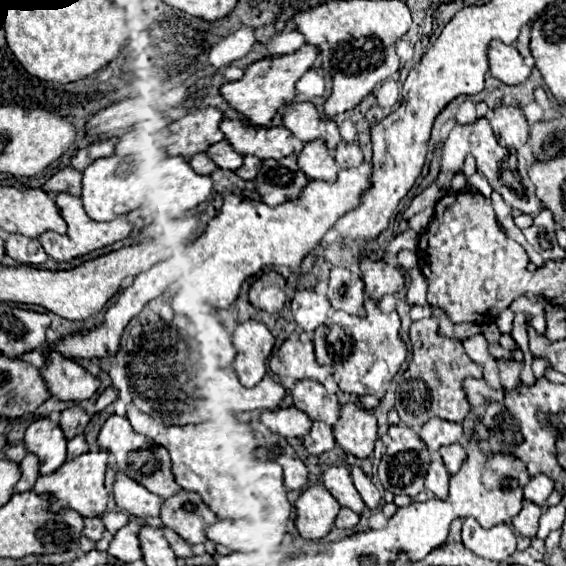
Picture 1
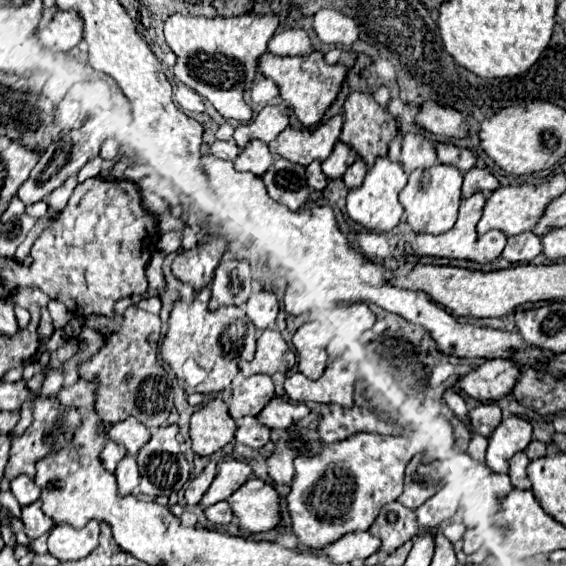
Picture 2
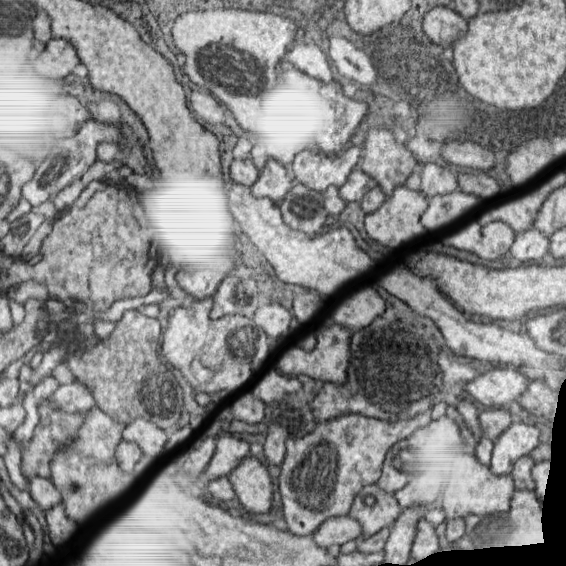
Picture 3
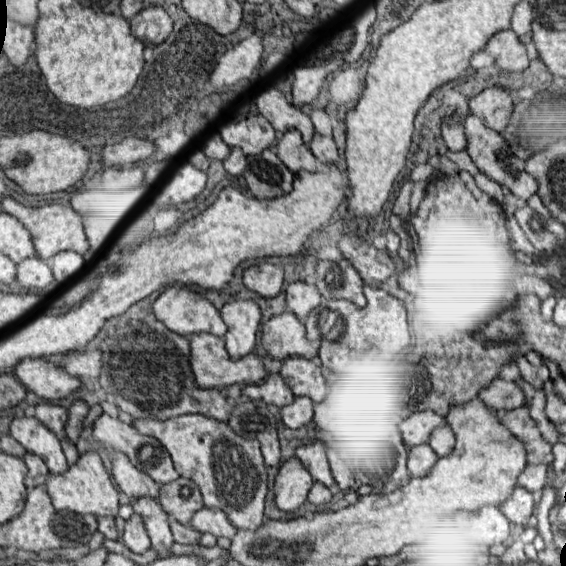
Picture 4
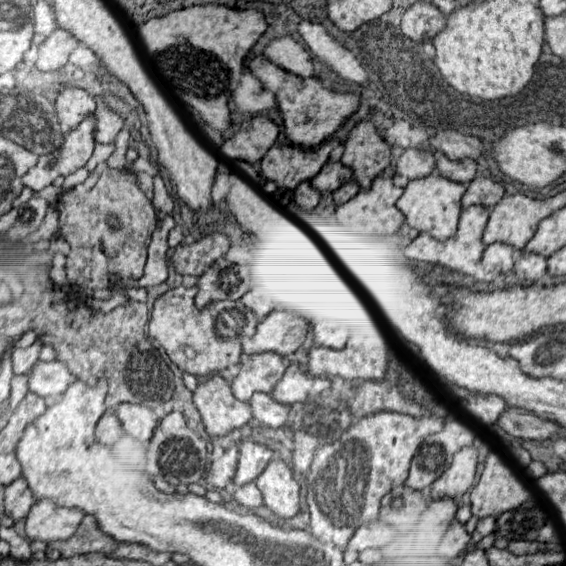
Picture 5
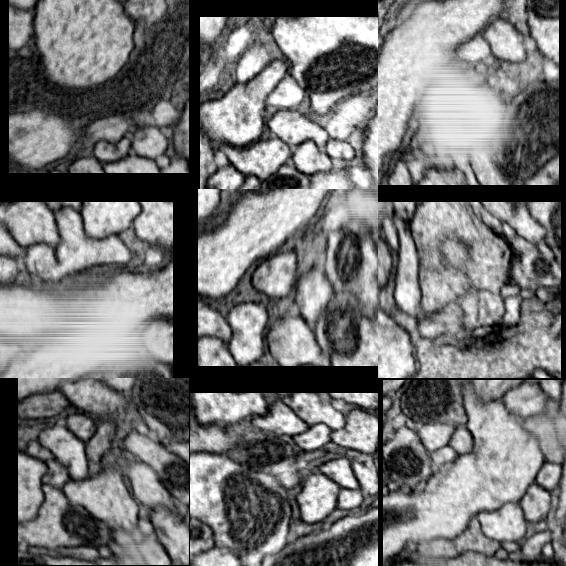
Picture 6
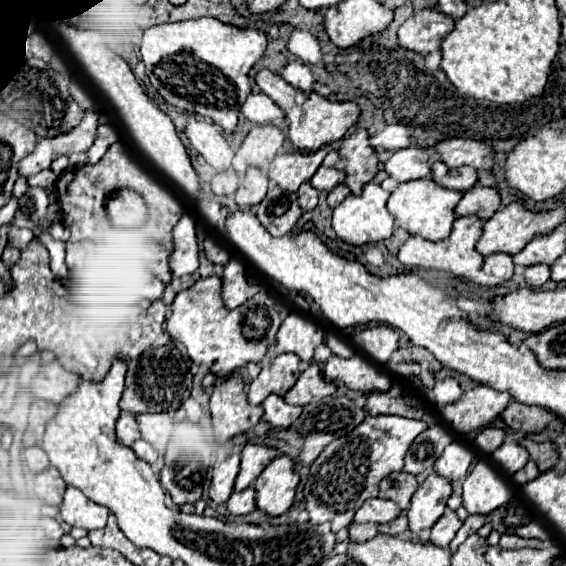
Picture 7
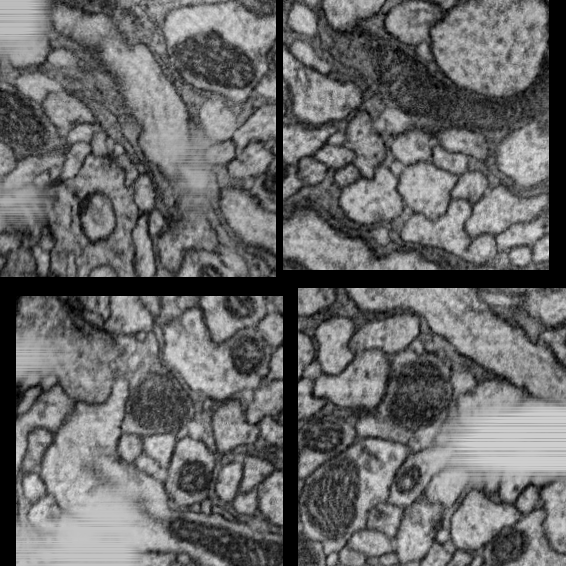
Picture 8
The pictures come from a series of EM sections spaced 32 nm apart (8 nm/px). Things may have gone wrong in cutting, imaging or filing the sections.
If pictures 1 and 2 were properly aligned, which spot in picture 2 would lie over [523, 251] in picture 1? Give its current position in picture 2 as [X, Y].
[35, 241]

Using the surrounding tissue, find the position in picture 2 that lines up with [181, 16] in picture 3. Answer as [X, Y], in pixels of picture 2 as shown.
[171, 20]

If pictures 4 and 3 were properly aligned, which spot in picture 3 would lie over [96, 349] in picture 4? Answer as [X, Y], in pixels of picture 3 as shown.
[441, 353]

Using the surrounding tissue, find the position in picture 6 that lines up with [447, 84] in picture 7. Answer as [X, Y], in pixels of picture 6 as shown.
[126, 67]

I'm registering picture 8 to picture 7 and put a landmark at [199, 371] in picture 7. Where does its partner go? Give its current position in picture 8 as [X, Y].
[199, 397]

